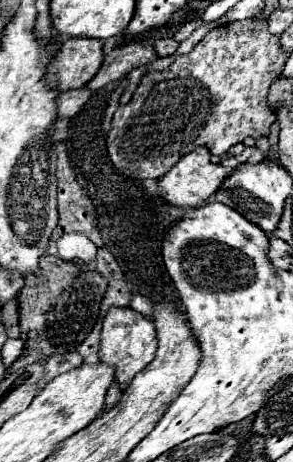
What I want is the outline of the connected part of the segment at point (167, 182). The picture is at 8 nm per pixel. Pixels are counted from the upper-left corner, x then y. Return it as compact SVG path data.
M206 147L194 149L190 155L184 155L178 165L174 165L162 179L158 179L158 195L174 207L182 209L196 209L198 205L204 205L208 197L212 197L218 191L218 185L222 185L222 179L230 175L230 169L224 169L222 165L208 163L210 151Z

